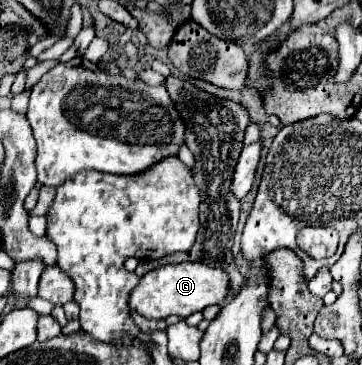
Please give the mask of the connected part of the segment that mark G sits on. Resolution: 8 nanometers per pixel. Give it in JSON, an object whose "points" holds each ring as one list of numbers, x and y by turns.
{"points":[[182,262,182,264,168,264,144,274,138,286,132,290,128,306,130,310,138,312,144,318,162,320,168,316,188,318,194,312,204,310,210,304,222,304,228,296,228,274,220,268,212,268,198,262]]}

